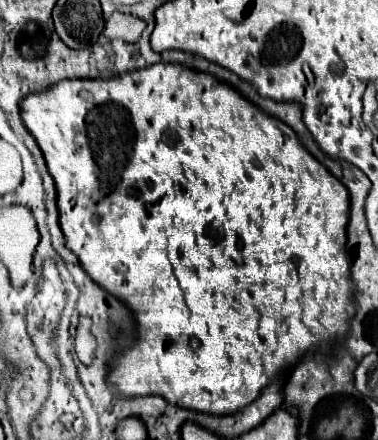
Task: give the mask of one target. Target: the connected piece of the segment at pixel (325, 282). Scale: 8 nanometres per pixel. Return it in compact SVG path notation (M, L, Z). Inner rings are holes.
M152 65L140 71L122 73L116 79L68 79L48 91L28 95L20 105L22 121L38 141L48 171L56 183L60 225L66 237L66 247L78 257L80 265L94 283L136 311L138 339L130 351L112 361L110 369L110 383L122 397L154 393L184 409L208 415L236 415L246 405L256 401L264 387L296 367L306 355L326 351L332 341L348 333L350 321L356 315L356 287L344 251L350 207L348 191L336 177L332 177L332 173L328 173L328 169L324 169L324 165L312 159L296 133L284 121L258 111L232 87L216 81L214 77L180 69L180 65ZM190 337L200 339L198 349L188 347Z

